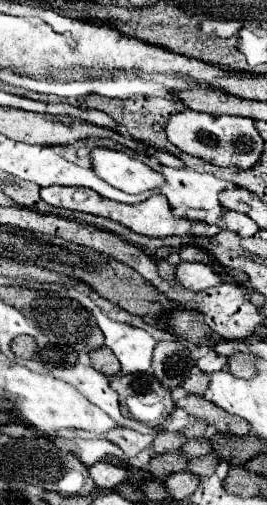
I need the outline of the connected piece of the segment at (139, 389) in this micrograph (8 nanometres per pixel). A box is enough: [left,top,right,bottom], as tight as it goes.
[110,374,176,416]

